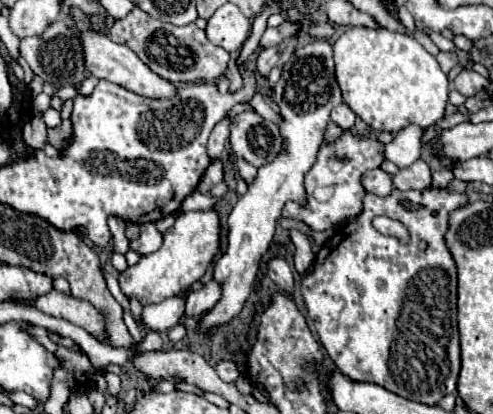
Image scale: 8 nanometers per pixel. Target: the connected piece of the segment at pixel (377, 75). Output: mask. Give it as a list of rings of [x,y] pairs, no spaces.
[[[347,27],[333,45],[333,59],[343,101],[371,129],[395,133],[409,123],[427,129],[443,117],[449,95],[447,75],[441,71],[437,59],[411,35],[387,29]]]

